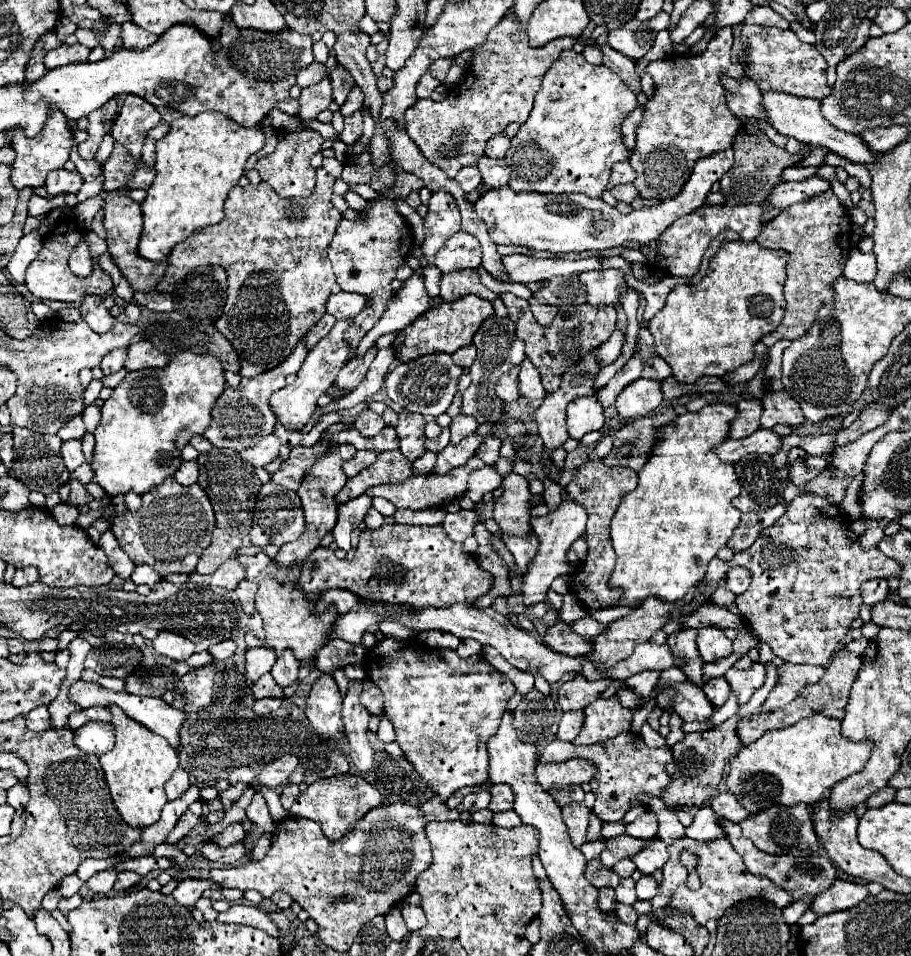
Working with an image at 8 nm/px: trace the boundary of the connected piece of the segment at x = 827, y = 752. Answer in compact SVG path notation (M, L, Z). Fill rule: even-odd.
M811 715L809 719L801 719L795 725L789 725L785 729L765 731L761 739L751 743L749 747L743 747L729 763L731 771L727 777L727 789L735 799L749 811L749 815L755 815L767 807L773 805L787 805L795 807L799 803L815 805L827 789L831 789L835 783L847 779L849 775L861 771L869 759L871 743L853 743L839 733L839 721L829 719L825 715Z

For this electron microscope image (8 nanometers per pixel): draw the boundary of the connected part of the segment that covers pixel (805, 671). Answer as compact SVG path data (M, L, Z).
M785 663L783 667L779 667L779 681L775 689L769 693L767 701L759 711L775 711L785 707L803 691L805 683L813 683L821 679L823 673L825 673L825 667L819 667L819 665Z

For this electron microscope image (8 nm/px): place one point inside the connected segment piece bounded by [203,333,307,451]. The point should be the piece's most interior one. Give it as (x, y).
(242, 416)

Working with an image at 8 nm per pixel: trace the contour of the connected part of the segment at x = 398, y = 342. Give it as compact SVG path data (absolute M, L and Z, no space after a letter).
M469 295L469 297L457 299L453 303L441 303L437 307L427 309L409 327L399 331L391 347L395 349L395 357L403 363L413 361L413 359L423 357L423 355L429 355L429 353L449 353L451 355L453 351L471 343L477 327L491 313L493 313L493 305L485 299L481 299L481 297L471 297Z

